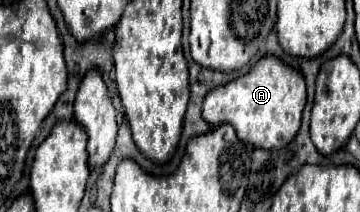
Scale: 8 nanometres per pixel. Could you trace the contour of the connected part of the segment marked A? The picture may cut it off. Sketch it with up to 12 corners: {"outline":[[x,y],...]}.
{"outline":[[277,56],[205,96],[209,126],[253,148],[299,132],[305,80]]}

